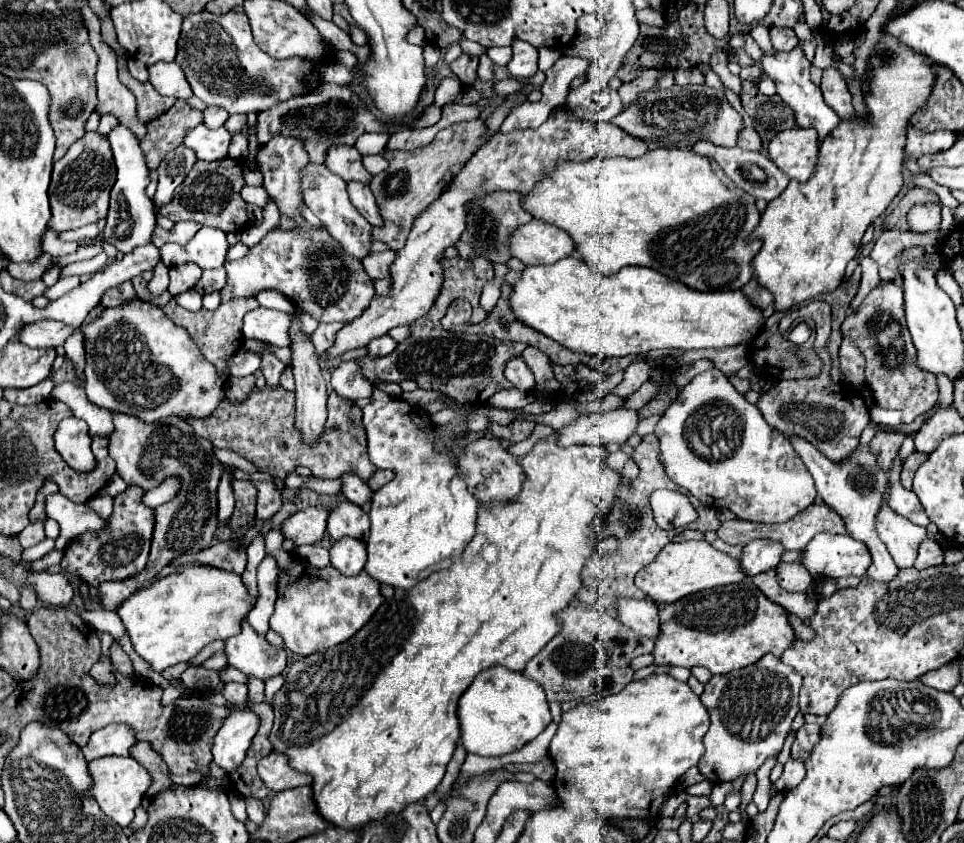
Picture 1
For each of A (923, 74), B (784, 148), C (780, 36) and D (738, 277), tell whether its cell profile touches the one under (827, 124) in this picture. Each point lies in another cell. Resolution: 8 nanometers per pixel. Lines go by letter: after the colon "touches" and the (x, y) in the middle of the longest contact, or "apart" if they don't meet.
A: touches (831, 133)
B: touches (811, 128)
C: touches (787, 50)
D: apart

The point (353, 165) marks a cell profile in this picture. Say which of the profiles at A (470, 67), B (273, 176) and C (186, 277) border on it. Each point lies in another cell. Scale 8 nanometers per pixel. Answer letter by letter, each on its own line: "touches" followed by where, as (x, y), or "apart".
A: apart
B: apart
C: apart

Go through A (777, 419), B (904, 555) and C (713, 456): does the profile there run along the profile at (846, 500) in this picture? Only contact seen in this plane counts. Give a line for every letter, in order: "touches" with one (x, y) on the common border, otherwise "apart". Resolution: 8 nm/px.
A: touches (818, 449)
B: touches (877, 533)
C: touches (803, 464)

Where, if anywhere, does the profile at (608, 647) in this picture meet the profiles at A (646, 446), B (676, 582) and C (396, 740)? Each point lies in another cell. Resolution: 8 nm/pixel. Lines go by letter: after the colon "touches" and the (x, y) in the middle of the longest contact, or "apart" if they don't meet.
A: touches (596, 607)
B: apart
C: touches (554, 636)

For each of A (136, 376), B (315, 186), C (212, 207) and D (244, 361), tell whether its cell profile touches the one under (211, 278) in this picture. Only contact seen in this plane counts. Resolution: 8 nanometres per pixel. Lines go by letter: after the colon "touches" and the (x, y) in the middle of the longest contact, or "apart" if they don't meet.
A: apart
B: apart
C: apart
D: apart

